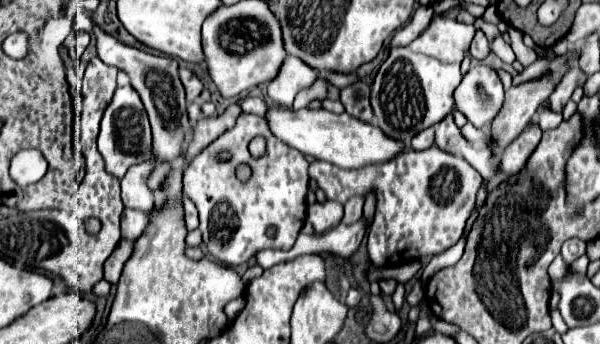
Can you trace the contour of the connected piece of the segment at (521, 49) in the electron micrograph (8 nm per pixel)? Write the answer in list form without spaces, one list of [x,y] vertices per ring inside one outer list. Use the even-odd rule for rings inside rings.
[[[509,28],[509,38],[511,38],[511,48],[513,48],[517,60],[519,60],[523,66],[529,66],[537,56],[535,56],[535,52],[533,52],[531,48],[527,48],[527,46],[523,44],[521,32],[515,30],[515,28]]]

